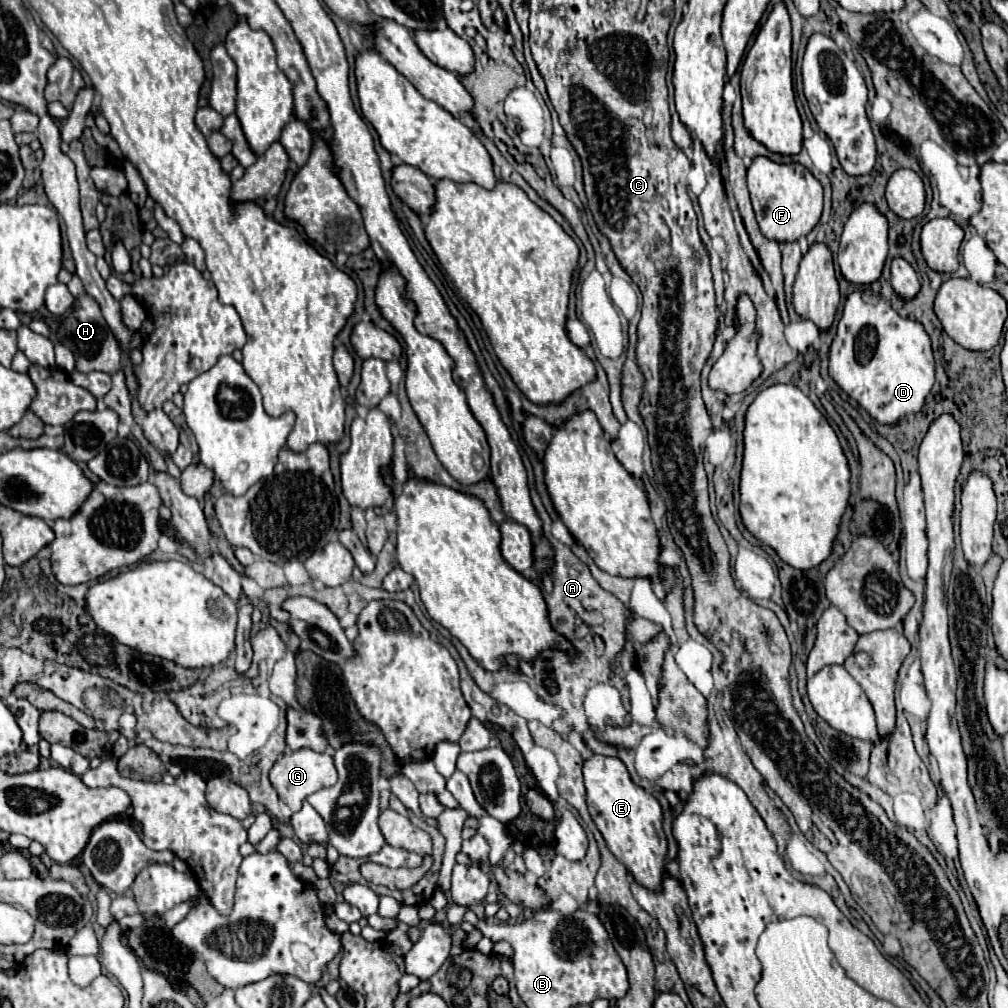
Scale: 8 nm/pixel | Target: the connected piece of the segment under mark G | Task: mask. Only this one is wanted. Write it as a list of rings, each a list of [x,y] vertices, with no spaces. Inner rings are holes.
[[[300,748],[296,752],[290,752],[290,754],[284,754],[270,770],[270,782],[274,786],[274,790],[278,792],[280,800],[286,802],[290,806],[292,812],[298,812],[300,810],[300,804],[314,792],[322,790],[322,788],[328,788],[332,786],[334,782],[338,780],[338,774],[334,770],[334,762],[332,762],[332,756],[330,754],[320,754],[320,752],[314,752],[310,748]]]

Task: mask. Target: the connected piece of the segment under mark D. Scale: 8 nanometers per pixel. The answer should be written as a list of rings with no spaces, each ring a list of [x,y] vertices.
[[[856,290],[846,298],[836,336],[830,344],[828,372],[874,420],[896,424],[902,416],[920,412],[924,398],[932,390],[934,356],[930,336],[918,320],[902,318],[880,294]]]

